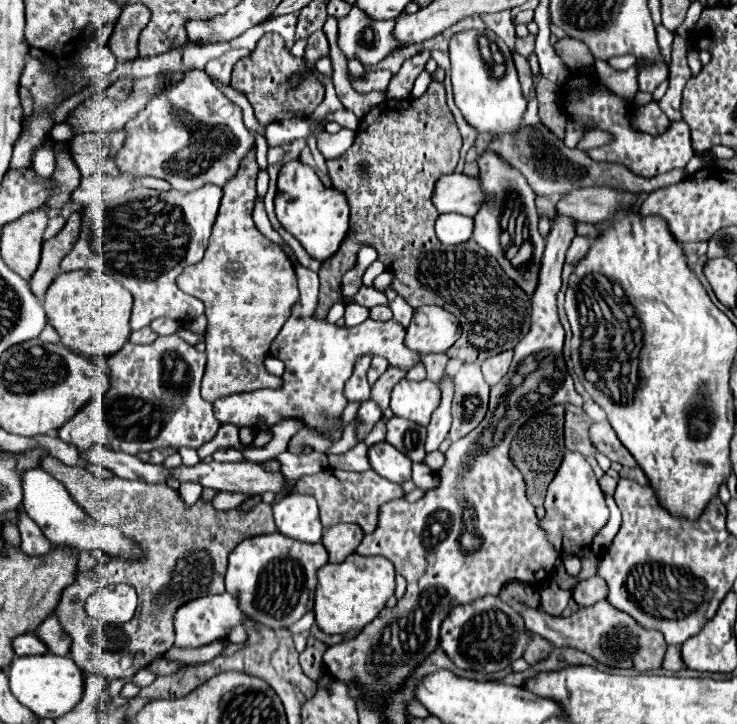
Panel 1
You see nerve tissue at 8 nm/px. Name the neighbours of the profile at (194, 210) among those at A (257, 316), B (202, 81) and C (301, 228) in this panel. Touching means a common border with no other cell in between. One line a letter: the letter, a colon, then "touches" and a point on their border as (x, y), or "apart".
A: touches (200, 260)
B: touches (198, 188)
C: apart

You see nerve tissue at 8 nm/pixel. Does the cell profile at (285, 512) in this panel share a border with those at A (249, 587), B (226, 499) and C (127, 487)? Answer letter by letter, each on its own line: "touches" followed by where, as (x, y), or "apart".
A: touches (296, 539)
B: apart
C: touches (273, 517)

